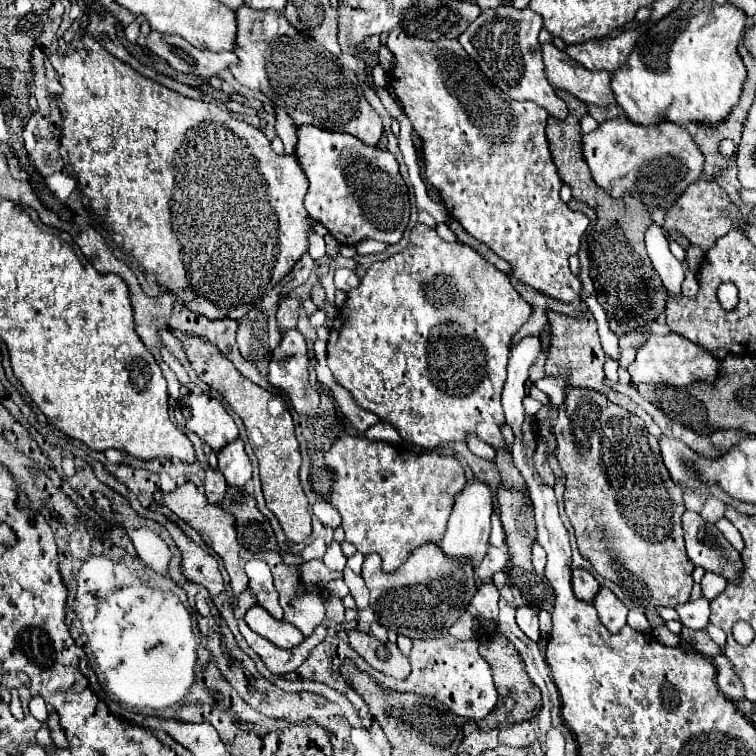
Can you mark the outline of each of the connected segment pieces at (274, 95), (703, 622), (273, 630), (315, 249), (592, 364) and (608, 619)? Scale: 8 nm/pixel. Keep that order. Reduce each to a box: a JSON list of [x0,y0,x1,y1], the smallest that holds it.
[[229,6,383,146],[675,598,709,630],[245,606,305,648],[309,232,325,260],[545,312,641,414],[593,588,629,634]]

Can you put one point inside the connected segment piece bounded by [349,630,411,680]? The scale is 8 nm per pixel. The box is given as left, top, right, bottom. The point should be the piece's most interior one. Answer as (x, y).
(387, 657)

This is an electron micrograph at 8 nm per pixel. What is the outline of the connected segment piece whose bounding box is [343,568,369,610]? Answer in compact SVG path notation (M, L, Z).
M345 568L345 570L343 570L343 580L345 580L345 584L349 586L351 596L355 598L357 608L359 608L359 610L365 610L365 608L369 606L369 590L367 590L363 578L361 578L359 574L355 574L355 572L351 572L349 568Z

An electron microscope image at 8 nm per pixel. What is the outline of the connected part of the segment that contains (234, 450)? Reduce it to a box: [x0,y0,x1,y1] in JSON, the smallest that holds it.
[217,438,251,486]

